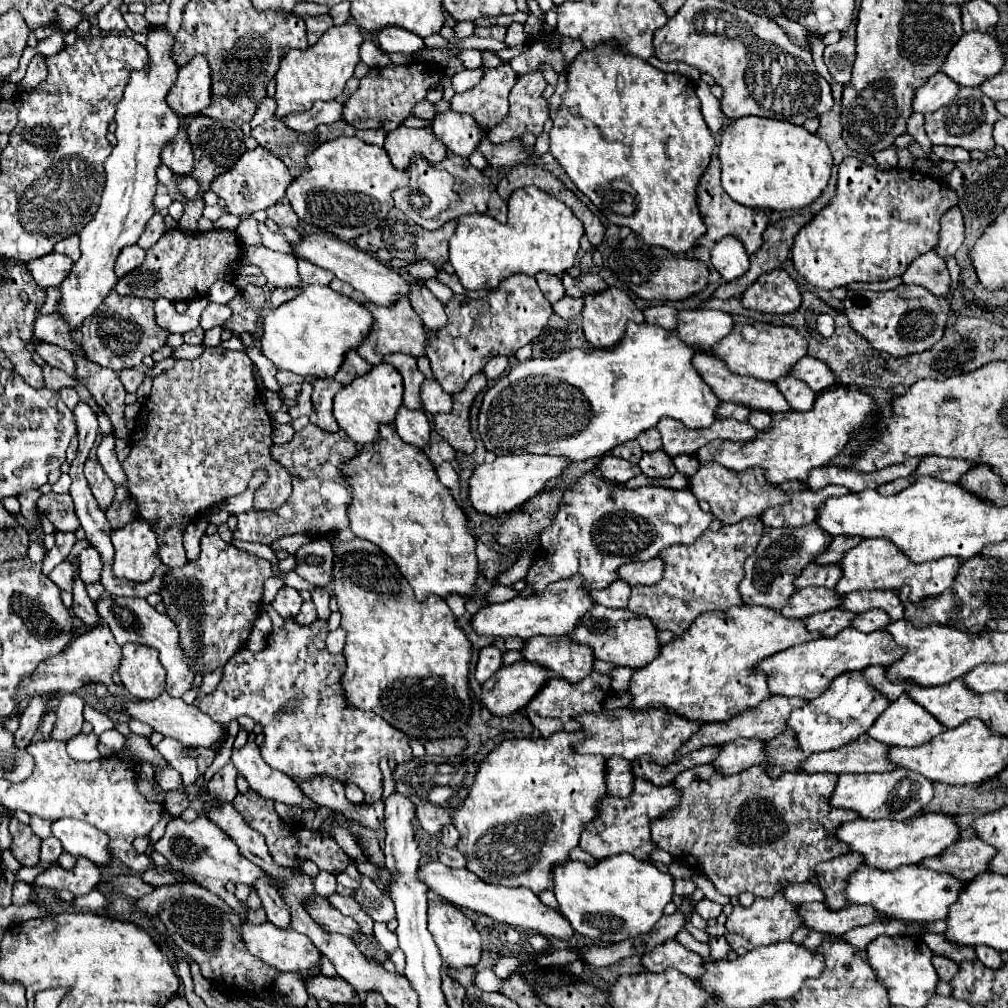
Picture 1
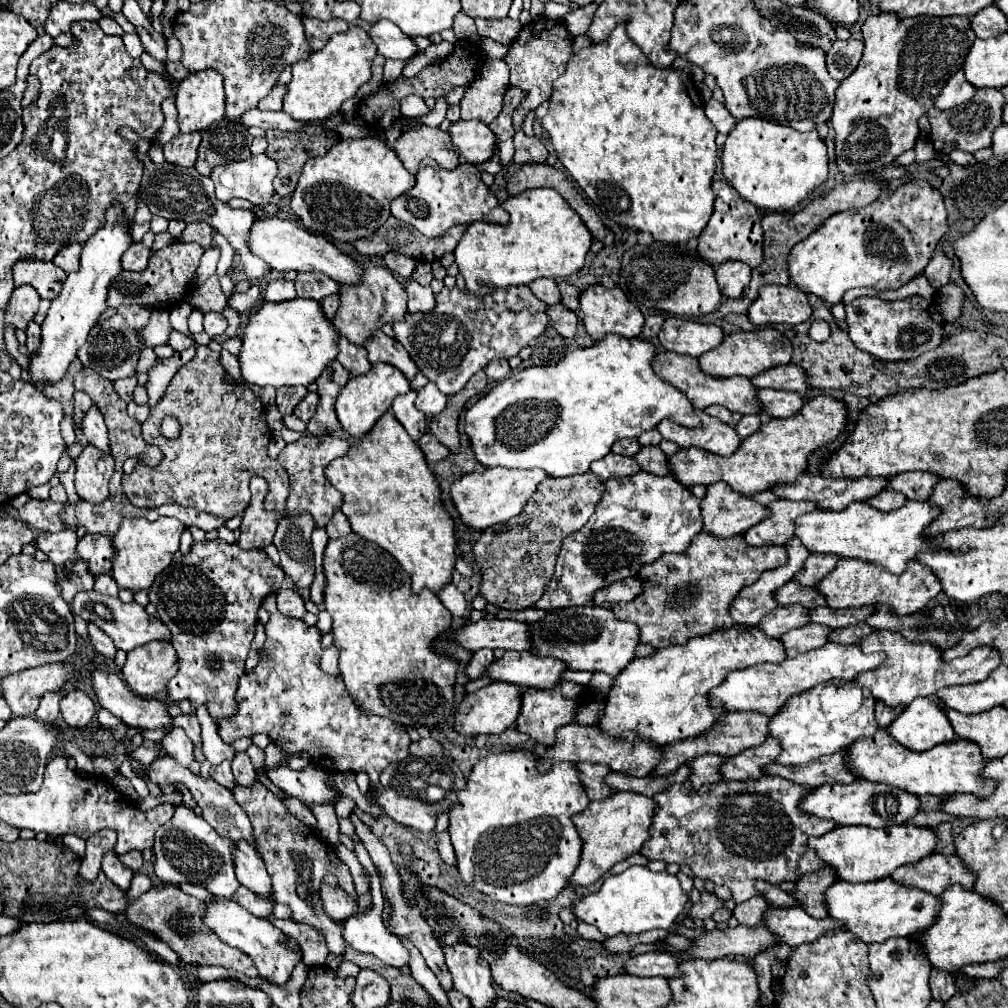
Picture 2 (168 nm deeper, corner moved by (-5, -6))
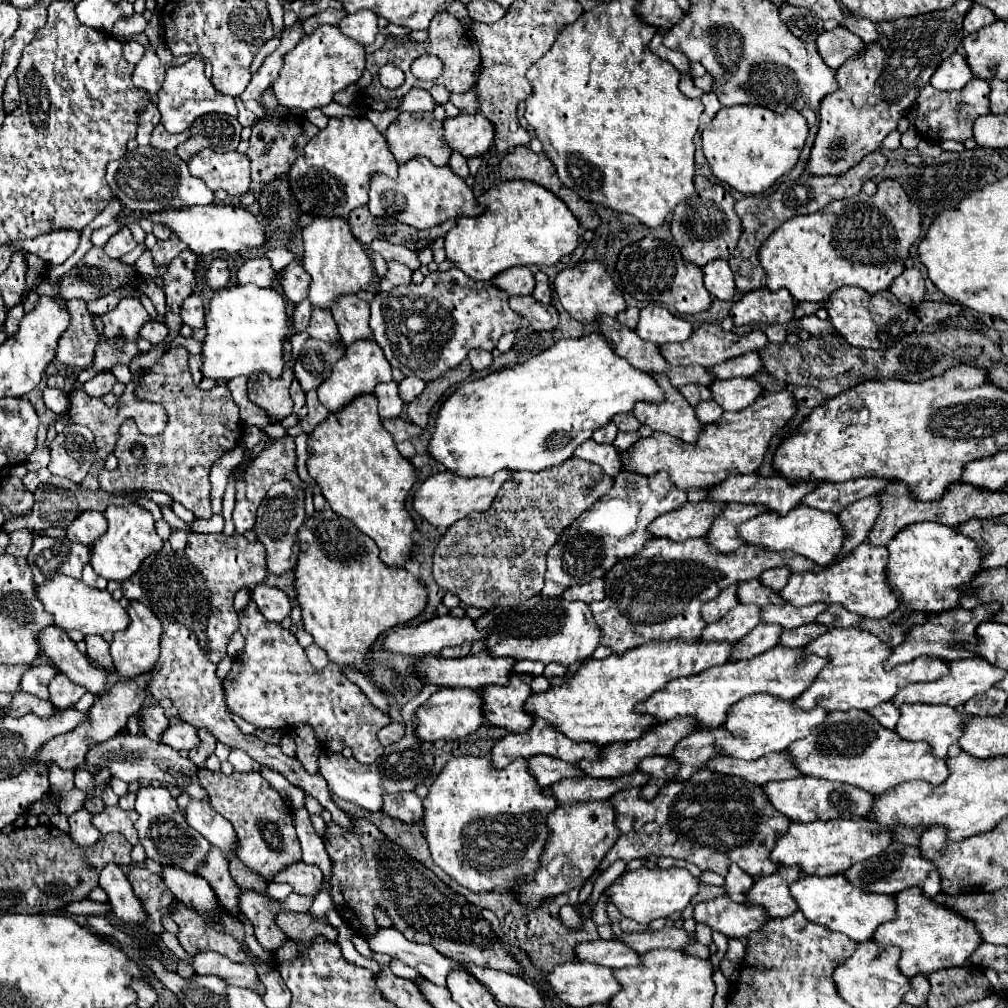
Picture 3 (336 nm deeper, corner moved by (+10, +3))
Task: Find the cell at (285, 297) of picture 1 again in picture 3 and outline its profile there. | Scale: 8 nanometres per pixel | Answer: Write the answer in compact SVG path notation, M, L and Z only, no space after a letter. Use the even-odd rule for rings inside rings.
M265 257L245 261L237 271L239 285L253 283L257 287L273 287L273 279L275 279L275 271L273 271L269 259L265 259Z

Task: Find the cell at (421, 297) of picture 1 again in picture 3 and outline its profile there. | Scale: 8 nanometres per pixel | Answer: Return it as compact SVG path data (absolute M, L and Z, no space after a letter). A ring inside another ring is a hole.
M387 263L389 271L381 279L381 289L383 291L393 291L399 285L409 285L411 283L411 269L407 269L401 263Z

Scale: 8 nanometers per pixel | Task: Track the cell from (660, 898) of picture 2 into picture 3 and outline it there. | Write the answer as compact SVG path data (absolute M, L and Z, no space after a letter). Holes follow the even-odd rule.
M641 867L637 871L625 871L619 875L607 889L605 889L605 899L611 901L623 917L629 917L637 923L651 923L657 917L669 917L675 911L683 911L691 897L697 893L697 883L699 879L693 877L687 869L671 867L671 869L647 869Z

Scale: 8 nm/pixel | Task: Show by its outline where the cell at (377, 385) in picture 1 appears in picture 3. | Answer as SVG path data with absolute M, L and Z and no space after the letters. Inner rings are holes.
M359 341L347 347L345 355L333 365L331 377L317 387L317 395L319 395L319 401L327 407L327 411L337 413L343 407L347 407L351 401L355 401L357 397L373 393L375 385L383 381L385 383L391 381L391 365L385 359L381 347L377 347L375 341Z

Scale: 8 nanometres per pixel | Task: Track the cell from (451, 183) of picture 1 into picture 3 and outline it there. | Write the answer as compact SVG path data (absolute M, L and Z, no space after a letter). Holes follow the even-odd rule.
M425 157L409 159L399 167L397 179L387 175L373 175L371 189L369 189L369 211L381 217L397 217L401 223L407 223L415 229L429 229L449 217L477 217L485 209L477 203L471 187L465 183L463 177L453 173L449 165L435 167Z

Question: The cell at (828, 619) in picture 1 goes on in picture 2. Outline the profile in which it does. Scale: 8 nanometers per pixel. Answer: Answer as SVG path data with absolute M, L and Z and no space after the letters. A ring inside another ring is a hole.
M806 624L802 628L796 628L792 632L786 632L778 640L784 646L786 658L794 658L798 654L804 654L804 652L810 652L810 650L822 648L828 642L828 634L830 634L830 628L826 628L826 626Z

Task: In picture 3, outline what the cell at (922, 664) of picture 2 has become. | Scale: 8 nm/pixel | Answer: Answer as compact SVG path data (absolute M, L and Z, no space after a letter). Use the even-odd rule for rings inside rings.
M849 627L849 629L831 629L825 635L817 637L813 643L805 647L807 653L815 653L821 657L831 657L829 667L825 667L815 683L797 699L797 705L803 709L815 707L821 697L821 707L829 707L829 711L849 711L849 709L873 709L881 705L883 701L893 699L897 691L909 683L917 681L933 681L941 675L949 675L949 661L945 659L933 659L933 657L921 657L905 665L897 665L889 671L883 669L887 657L893 653L893 647L877 639L871 631L865 631L861 627Z

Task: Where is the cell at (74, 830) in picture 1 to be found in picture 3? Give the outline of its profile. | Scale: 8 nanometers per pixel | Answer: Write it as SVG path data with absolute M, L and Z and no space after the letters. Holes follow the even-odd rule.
M109 863L107 867L103 867L99 875L99 887L103 887L109 895L109 903L117 917L137 927L141 925L145 911L141 911L141 901L133 895L133 889L129 887L129 881L119 865Z

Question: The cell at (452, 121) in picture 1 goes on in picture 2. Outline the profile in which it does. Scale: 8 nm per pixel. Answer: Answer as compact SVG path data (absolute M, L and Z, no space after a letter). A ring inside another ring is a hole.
M458 120L448 130L454 150L468 164L482 164L496 152L496 136L492 130L478 120Z

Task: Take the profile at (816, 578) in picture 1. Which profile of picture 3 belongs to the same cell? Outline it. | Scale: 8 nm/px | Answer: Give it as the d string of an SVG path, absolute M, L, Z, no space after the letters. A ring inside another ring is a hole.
M751 579L751 581L741 583L737 595L739 595L739 601L741 601L741 603L755 603L755 605L759 605L759 607L769 605L771 601L773 601L773 603L785 603L785 601L779 597L779 593L771 591L771 587L765 587L759 579Z

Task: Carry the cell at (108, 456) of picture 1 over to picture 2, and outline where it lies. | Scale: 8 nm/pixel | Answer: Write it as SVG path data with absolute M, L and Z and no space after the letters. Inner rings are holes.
M90 406L88 412L82 418L82 432L90 444L100 448L102 452L110 452L110 442L106 434L106 424L100 416L100 410L96 406Z

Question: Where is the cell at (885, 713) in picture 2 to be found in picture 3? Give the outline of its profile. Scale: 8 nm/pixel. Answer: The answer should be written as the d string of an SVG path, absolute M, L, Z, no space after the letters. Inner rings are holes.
M885 701L885 703L881 703L879 707L869 709L867 713L869 713L871 717L875 717L875 719L877 719L883 727L887 727L887 729L895 729L897 719L899 719L899 709L897 709L897 705L891 703L891 701Z

